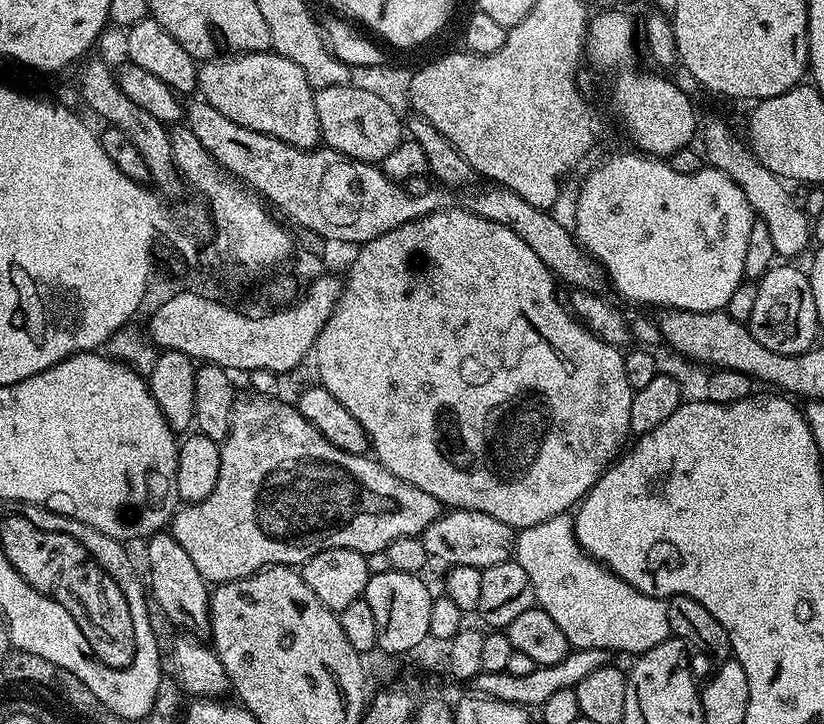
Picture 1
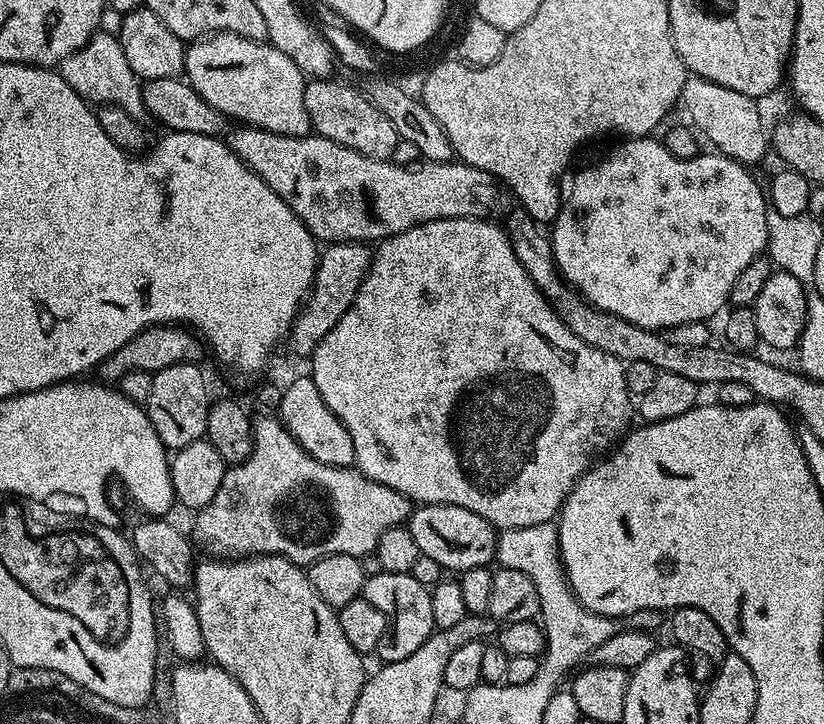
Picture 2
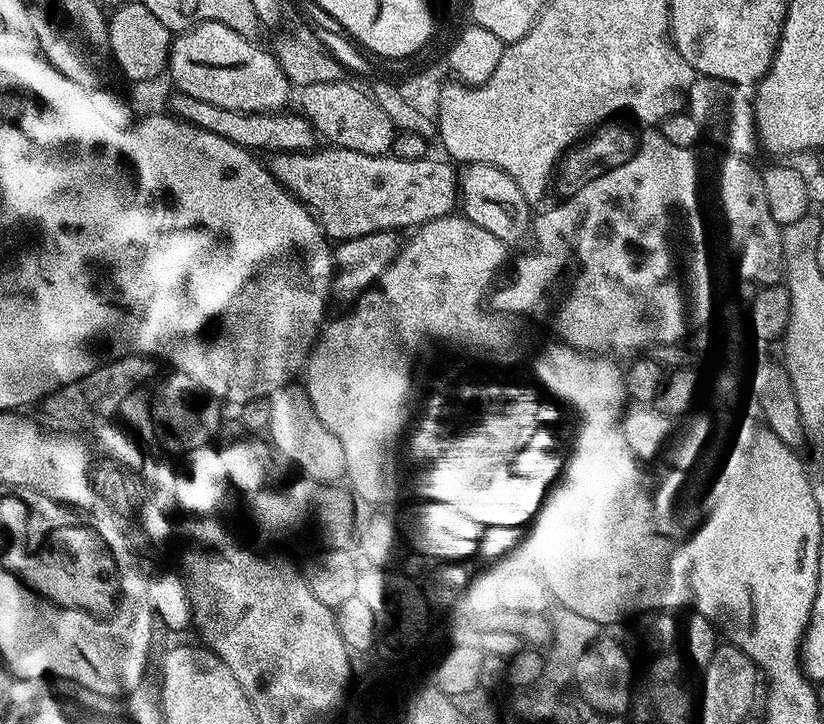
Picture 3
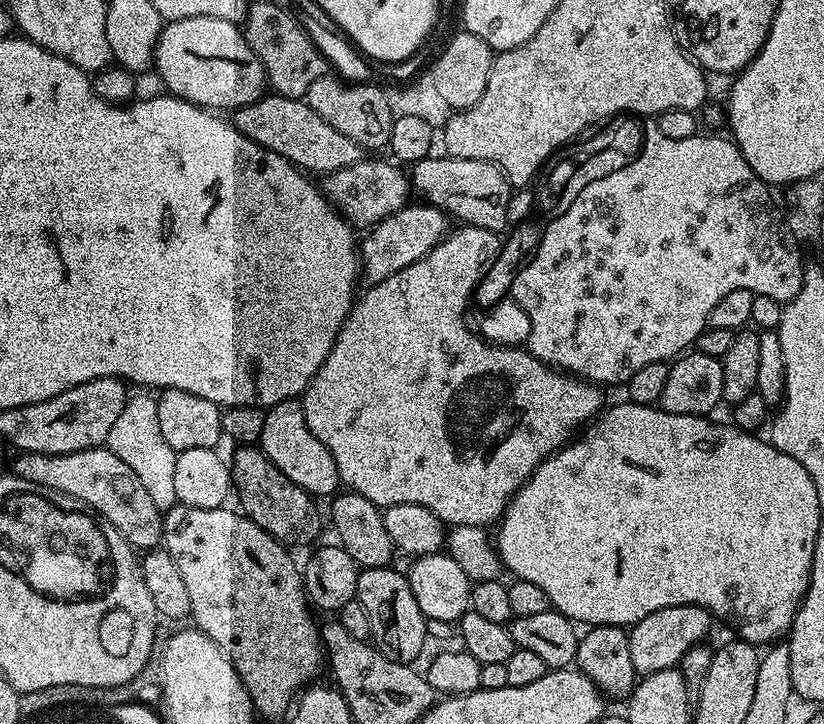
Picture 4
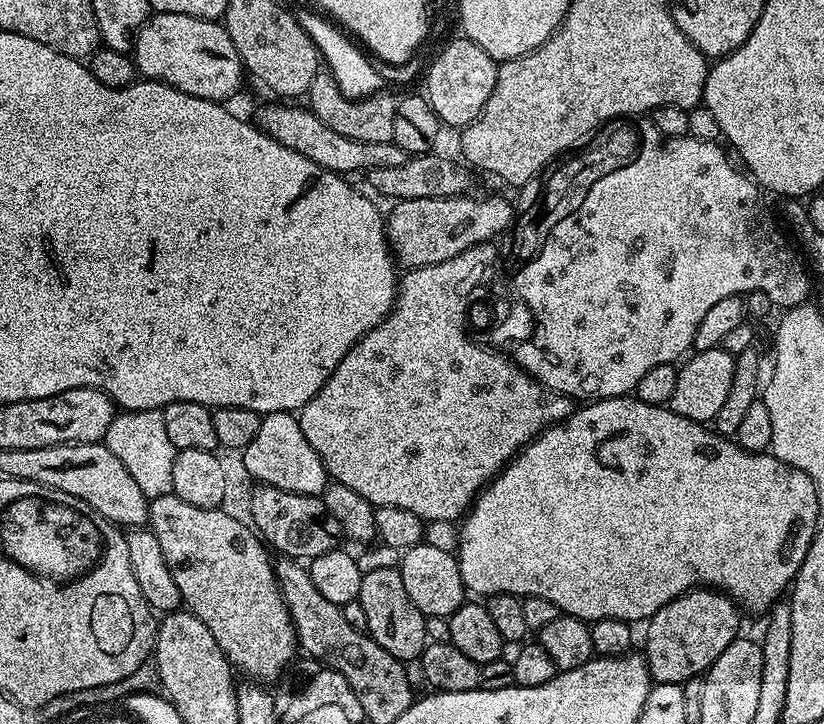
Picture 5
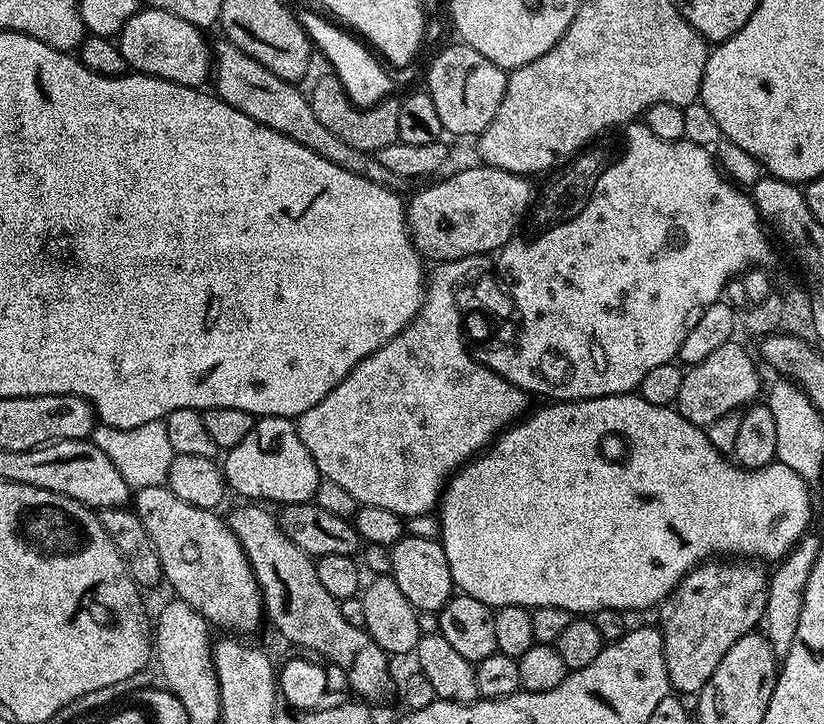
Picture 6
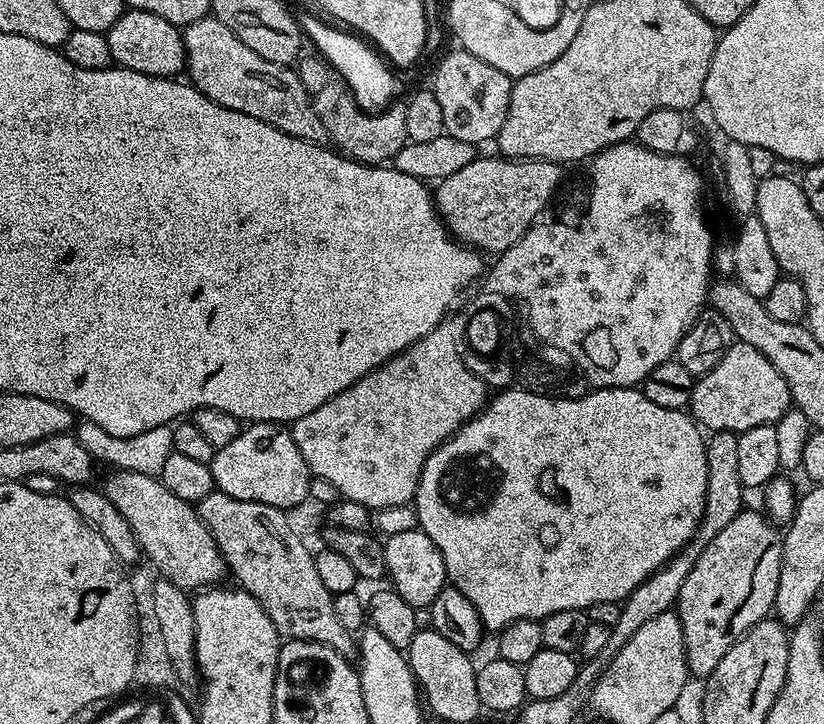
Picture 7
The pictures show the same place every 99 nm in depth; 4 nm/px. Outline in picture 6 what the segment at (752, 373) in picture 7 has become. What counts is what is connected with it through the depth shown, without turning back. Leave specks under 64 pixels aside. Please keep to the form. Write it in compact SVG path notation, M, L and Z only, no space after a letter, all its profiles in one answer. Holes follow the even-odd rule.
M739 339L727 340L709 357L702 358L702 362L691 365L685 371L682 390L678 390L678 398L674 405L676 411L682 414L682 418L686 418L699 428L707 429L708 425L718 422L718 418L731 412L740 412L759 397L756 396L760 392L760 372L756 369L757 361L754 356L752 361L751 354L743 347L747 348Z

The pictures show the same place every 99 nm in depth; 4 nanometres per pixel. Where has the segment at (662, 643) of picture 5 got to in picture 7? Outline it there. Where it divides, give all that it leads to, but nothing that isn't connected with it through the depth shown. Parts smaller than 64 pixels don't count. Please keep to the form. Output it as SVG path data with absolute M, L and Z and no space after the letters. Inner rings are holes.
M740 511L734 522L730 522L730 526L721 530L718 538L714 538L714 542L702 550L702 558L698 558L686 582L682 582L682 590L676 599L674 611L682 622L688 671L693 677L709 676L714 666L722 662L726 650L730 650L730 646L734 646L734 642L749 632L759 620L765 619L773 611L776 602L778 578L782 574L784 537L781 529L776 529L779 527L763 511L748 511Z

